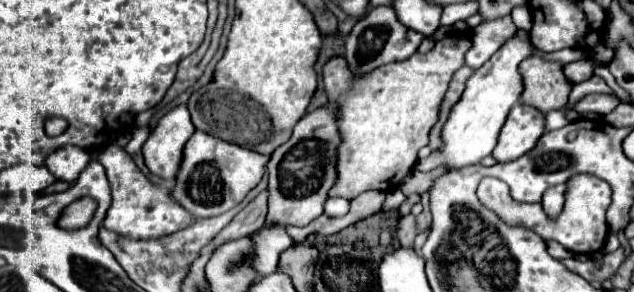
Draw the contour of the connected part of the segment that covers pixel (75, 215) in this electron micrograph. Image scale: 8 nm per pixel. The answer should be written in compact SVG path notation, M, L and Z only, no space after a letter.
M81 198L77 202L73 202L71 206L65 208L65 212L59 218L59 226L61 228L81 228L89 223L89 218L92 218L95 212L95 200L91 198Z

